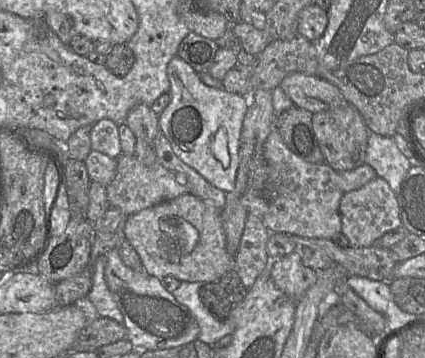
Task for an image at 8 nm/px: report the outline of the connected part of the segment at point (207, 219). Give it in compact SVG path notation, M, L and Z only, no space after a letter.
M191 193L182 194L172 200L163 201L128 215L124 234L126 240L138 253L147 273L160 280L172 276L185 282L214 282L234 268L235 256L226 249L221 210Z

